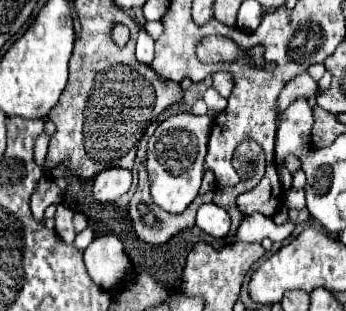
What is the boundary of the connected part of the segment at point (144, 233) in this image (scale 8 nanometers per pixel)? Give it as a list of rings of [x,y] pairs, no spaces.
[[[140,165],[138,179],[140,179],[138,189],[132,197],[132,203],[128,205],[128,217],[134,223],[136,235],[146,243],[156,243],[156,245],[166,243],[176,233],[180,233],[184,229],[192,229],[196,225],[196,209],[202,203],[214,201],[214,195],[206,193],[202,197],[196,197],[184,213],[172,215],[172,213],[168,213],[152,203],[150,193],[148,193],[150,183],[148,183],[148,175],[146,175],[144,165]]]

